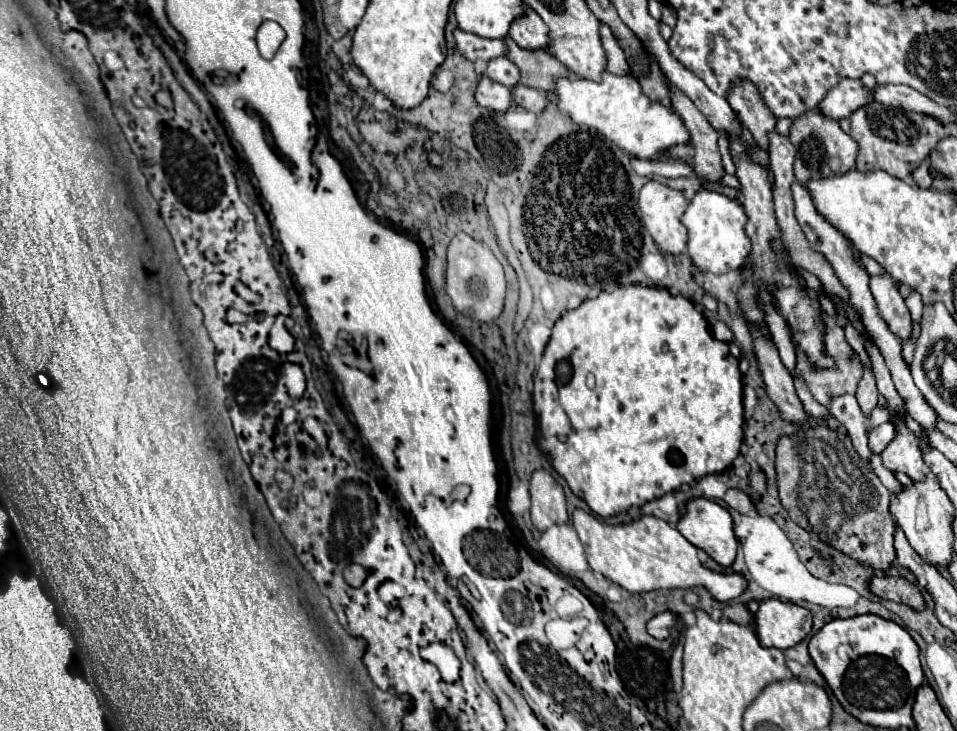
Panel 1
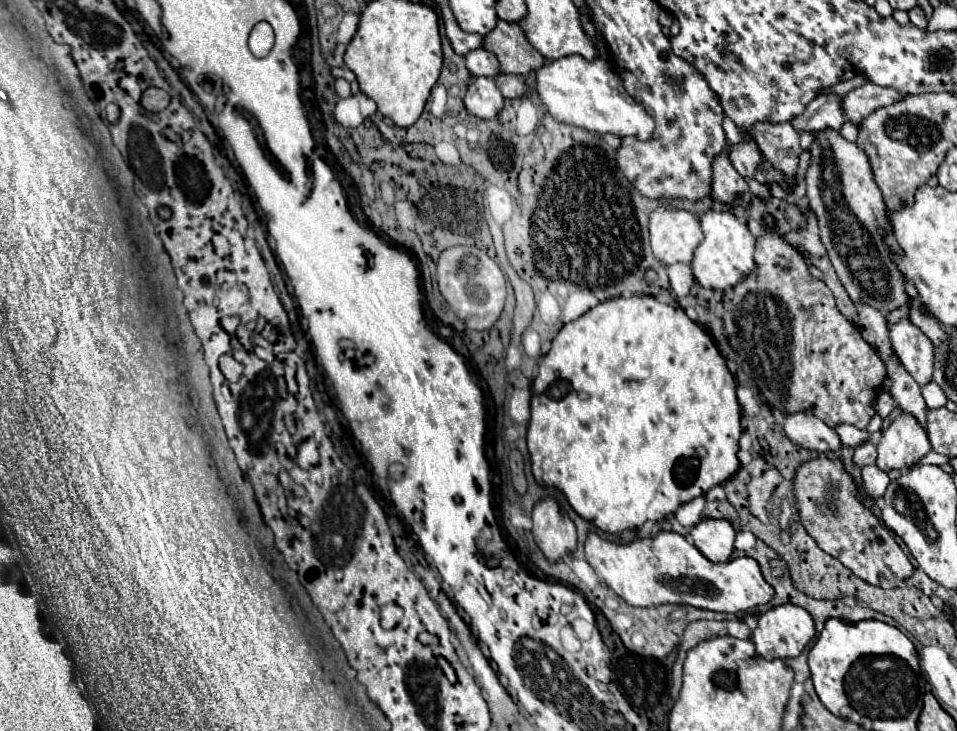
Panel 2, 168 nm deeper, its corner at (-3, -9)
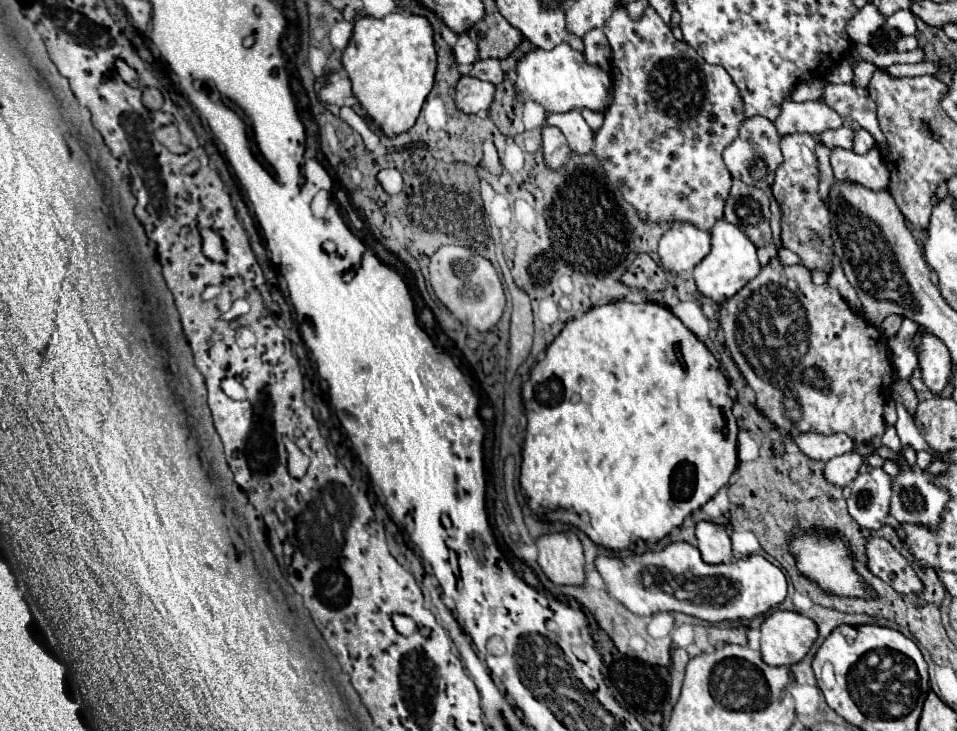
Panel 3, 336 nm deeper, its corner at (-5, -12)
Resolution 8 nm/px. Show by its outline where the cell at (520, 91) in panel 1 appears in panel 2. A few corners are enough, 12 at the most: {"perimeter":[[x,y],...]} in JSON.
{"perimeter":[[497,73],[493,77],[503,97],[523,97],[525,81],[521,75]]}

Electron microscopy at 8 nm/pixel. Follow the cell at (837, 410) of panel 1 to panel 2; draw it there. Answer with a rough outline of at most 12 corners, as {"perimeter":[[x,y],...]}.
{"perimeter":[[877,465],[861,469],[863,489],[879,499],[889,477]]}

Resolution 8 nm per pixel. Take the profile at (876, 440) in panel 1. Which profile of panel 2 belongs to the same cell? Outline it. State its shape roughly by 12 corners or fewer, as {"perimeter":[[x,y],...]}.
{"perimeter":[[871,441],[855,447],[857,467],[873,465],[877,447]]}

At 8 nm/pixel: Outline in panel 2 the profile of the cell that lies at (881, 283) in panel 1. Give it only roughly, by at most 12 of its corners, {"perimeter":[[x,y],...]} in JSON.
{"perimeter":[[909,319],[889,329],[893,351],[923,387],[935,347]]}

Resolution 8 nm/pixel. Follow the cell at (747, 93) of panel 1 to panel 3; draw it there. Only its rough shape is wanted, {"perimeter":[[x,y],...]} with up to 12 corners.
{"perimeter":[[781,138],[771,186],[781,242],[809,270],[833,264],[829,210],[817,196],[817,140]]}

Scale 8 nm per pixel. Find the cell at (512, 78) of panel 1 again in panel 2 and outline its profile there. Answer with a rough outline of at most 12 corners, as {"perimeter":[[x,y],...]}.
{"perimeter":[[473,49],[465,57],[471,75],[495,77],[497,57],[485,49]]}

